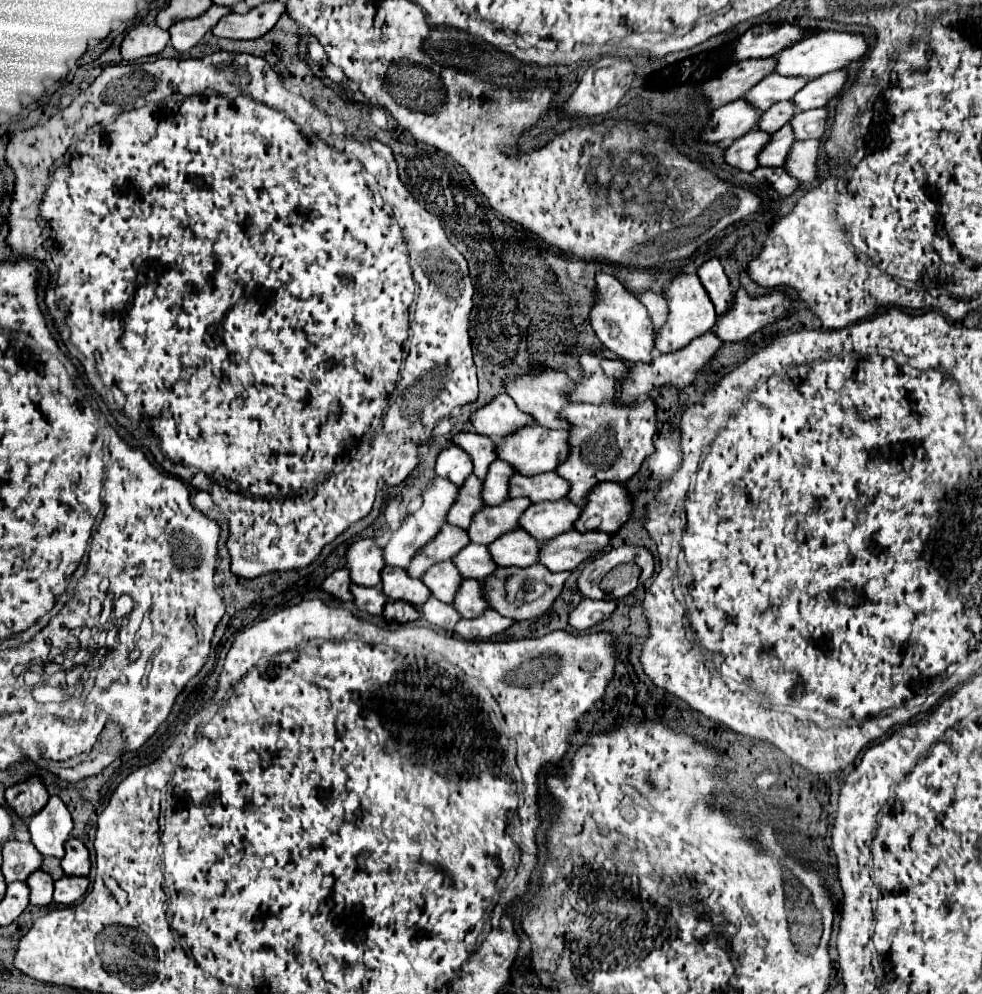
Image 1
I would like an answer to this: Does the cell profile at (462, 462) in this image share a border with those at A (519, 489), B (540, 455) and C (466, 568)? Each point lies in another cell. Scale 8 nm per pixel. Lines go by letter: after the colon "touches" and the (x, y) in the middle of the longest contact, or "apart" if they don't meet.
A: apart
B: apart
C: apart

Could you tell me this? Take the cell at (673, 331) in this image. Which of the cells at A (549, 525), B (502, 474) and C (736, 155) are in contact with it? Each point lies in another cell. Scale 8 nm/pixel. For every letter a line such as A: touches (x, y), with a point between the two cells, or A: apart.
A: apart
B: apart
C: apart

